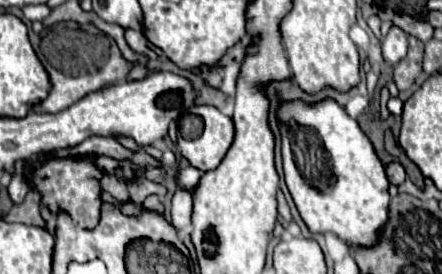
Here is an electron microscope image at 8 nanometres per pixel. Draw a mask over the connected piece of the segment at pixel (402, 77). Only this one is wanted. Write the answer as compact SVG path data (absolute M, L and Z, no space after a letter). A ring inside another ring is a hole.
M408 37L408 53L398 65L394 65L394 83L400 91L410 89L416 77L422 73L422 55L424 43L416 41L416 37Z

